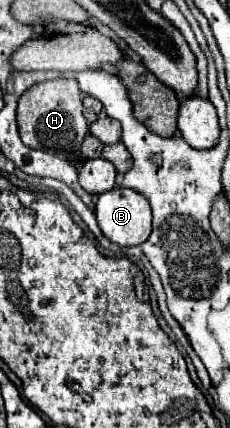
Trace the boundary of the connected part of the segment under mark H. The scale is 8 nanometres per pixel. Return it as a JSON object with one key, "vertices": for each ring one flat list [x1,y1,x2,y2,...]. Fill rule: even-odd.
{"vertices":[[53,79,27,89,17,107,17,125,21,141,31,149,41,149,67,159,75,167,85,161,81,141,87,135,87,121,81,113,81,91,75,79]]}

